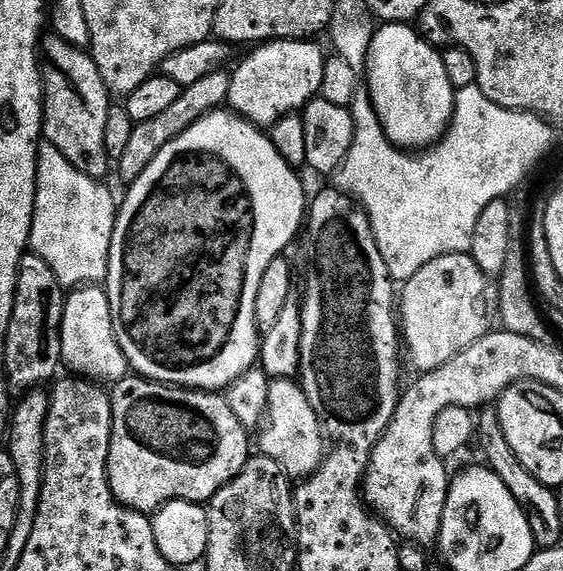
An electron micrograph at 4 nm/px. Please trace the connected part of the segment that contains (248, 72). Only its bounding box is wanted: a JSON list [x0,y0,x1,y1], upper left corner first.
[228,40,327,130]

